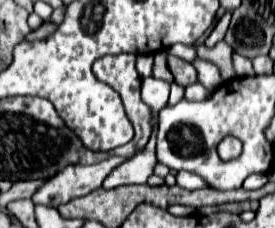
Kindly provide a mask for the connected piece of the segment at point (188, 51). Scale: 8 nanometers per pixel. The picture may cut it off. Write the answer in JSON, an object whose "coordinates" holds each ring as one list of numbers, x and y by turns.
{"coordinates":[[180,43,174,44,171,48,168,48,168,53,188,60,190,63,193,63,194,58,197,56,196,48,194,46,186,46]]}

